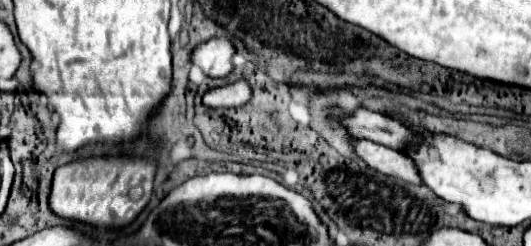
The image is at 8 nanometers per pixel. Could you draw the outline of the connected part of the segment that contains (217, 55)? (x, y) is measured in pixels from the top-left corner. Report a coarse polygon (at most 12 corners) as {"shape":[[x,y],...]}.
{"shape":[[210,39],[194,49],[192,63],[222,79],[234,69],[230,39]]}

